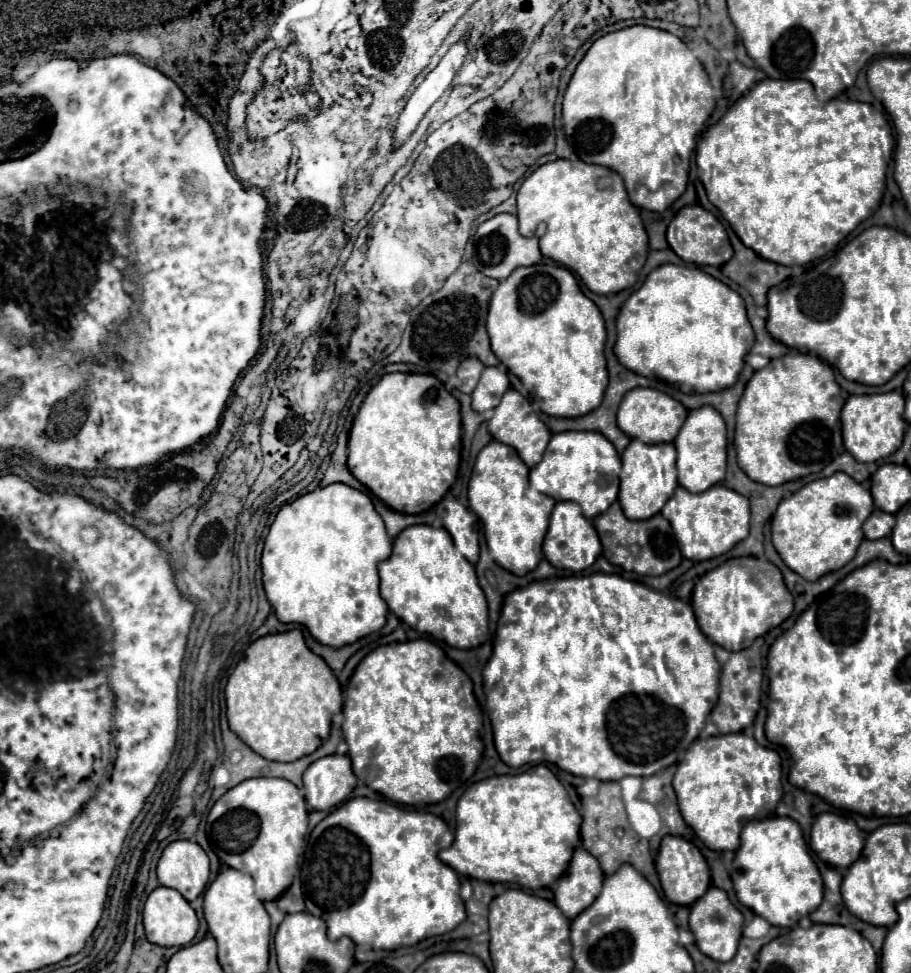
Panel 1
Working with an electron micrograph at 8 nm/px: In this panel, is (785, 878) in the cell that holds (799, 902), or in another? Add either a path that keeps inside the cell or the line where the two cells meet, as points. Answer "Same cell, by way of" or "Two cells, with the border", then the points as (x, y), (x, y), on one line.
Same cell, by way of (787, 892)

